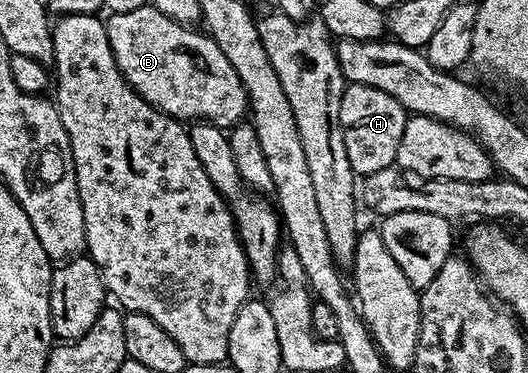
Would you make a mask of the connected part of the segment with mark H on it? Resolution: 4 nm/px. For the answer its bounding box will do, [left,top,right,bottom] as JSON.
[340,83,408,176]

